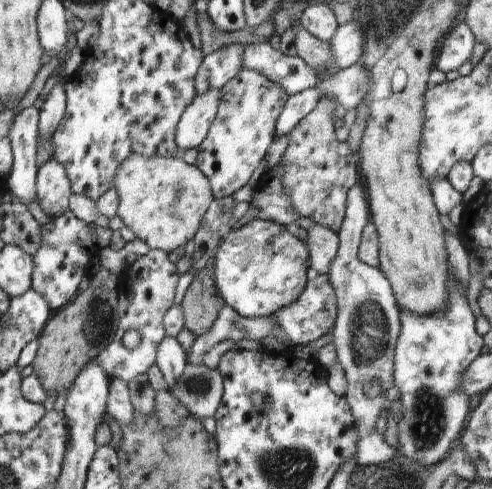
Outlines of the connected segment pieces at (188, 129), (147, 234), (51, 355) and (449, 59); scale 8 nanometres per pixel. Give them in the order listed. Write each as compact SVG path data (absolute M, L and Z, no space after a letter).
M208 89L184 109L175 128L175 141L182 152L203 143L219 109L220 97L219 89Z
M132 154L123 162L115 178L114 188L119 196L117 215L146 242L150 249L169 254L193 240L202 217L213 197L208 178L196 166L186 164L181 157L145 157Z
M100 267L93 276L90 286L80 290L75 298L63 306L45 322L41 330L35 359L32 361L33 374L38 377L46 392L67 393L75 384L75 378L96 357L108 348L117 328L118 275Z
M459 21L456 26L444 36L436 54L435 66L442 72L458 70L472 56L476 44L471 28Z

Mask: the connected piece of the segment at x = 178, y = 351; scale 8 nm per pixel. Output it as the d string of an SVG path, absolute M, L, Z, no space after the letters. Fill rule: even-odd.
M165 335L157 346L156 366L162 372L166 388L172 389L177 378L183 373L187 362L187 353L174 337Z

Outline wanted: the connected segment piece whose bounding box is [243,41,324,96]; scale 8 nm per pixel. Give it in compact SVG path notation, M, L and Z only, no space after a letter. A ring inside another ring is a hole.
M269 41L244 48L243 68L263 74L269 81L279 84L289 96L316 87L324 78L300 56L288 56L272 48Z

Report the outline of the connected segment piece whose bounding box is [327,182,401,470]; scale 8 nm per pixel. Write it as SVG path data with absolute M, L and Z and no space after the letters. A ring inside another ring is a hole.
M356 183L347 192L347 207L341 229L337 232L339 245L329 271L329 281L337 298L337 317L332 331L337 360L347 380L345 397L357 428L358 466L368 470L386 466L396 456L396 448L388 445L376 431L376 421L388 406L385 392L392 388L393 358L401 322L401 310L393 296L388 279L379 268L363 263L357 255L363 228L370 224L369 204L364 183Z

